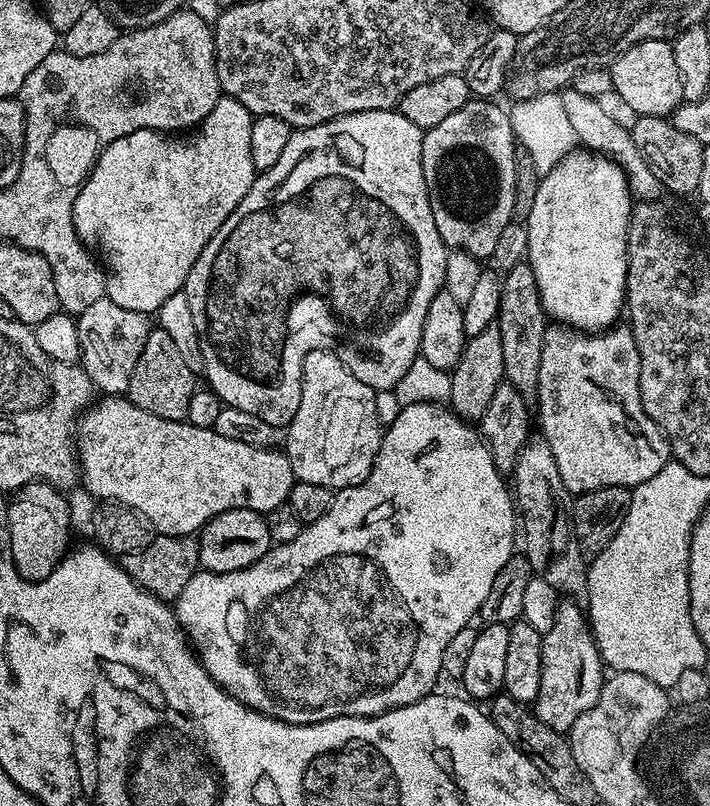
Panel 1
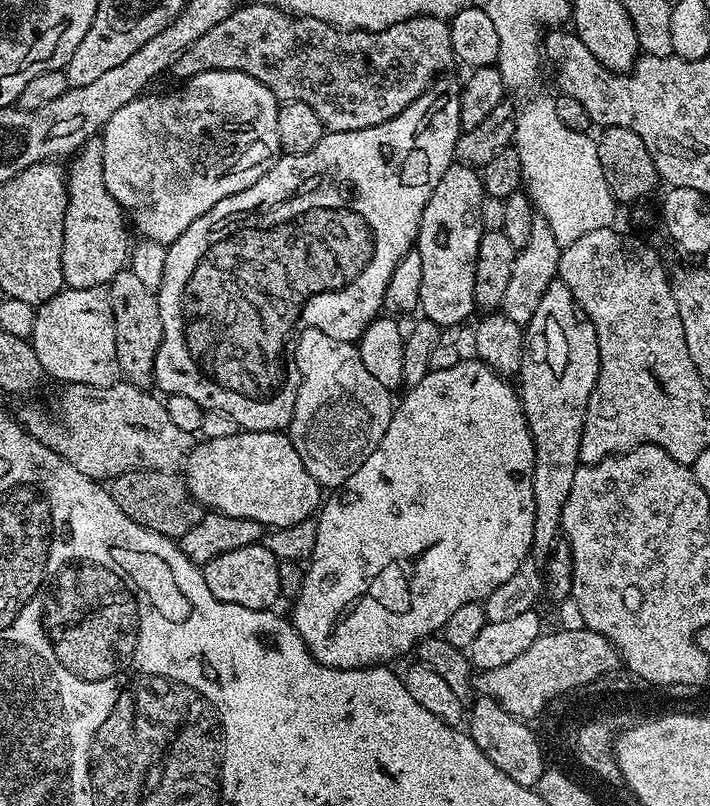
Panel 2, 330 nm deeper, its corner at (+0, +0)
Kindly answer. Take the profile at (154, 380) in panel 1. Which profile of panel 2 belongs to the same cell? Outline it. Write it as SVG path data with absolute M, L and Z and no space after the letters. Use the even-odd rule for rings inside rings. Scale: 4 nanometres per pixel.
M130 270L117 274L106 291L114 314L114 342L121 377L136 388L147 389L153 383L156 355L162 346L162 314L157 293L147 288L138 279L138 274Z

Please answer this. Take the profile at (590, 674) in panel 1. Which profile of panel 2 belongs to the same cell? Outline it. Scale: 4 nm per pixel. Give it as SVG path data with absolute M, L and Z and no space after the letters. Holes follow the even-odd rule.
M554 282L546 290L542 302L538 302L538 310L534 310L534 318L530 318L530 322L524 328L524 349L522 350L522 366L518 373L518 395L521 404L524 405L524 417L528 420L528 432L532 436L532 445L534 446L534 474L532 475L532 493L534 494L534 534L532 535L531 555L537 556L540 562L547 561L548 556L552 553L554 541L561 535L562 529L562 510L566 506L566 498L570 498L570 486L574 482L574 474L580 464L580 439L582 438L582 430L584 429L584 419L586 418L586 406L590 402L590 394L594 390L594 382L598 378L598 366L600 359L598 358L598 338L596 331L588 316L577 304L575 298L570 294L570 290L563 282Z

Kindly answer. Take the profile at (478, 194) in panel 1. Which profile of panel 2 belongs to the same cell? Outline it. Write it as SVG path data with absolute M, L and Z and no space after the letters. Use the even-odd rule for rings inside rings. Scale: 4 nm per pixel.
M454 162L442 174L442 178L438 182L438 186L434 186L434 190L430 194L430 198L424 207L424 213L420 219L420 228L416 231L414 241L414 251L422 258L422 290L420 291L419 311L423 313L427 319L432 320L435 324L441 326L460 326L464 319L476 308L476 299L474 298L474 270L476 269L476 259L478 258L478 242L483 238L486 231L482 220L483 202L486 197L484 190L484 182L481 173L475 167L467 164Z

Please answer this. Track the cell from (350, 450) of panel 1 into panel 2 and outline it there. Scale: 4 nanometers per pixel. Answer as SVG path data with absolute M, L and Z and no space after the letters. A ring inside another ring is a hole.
M308 326L295 338L294 351L296 365L300 371L300 389L296 395L292 420L286 429L294 450L298 450L298 458L302 458L302 466L306 466L309 474L317 484L328 490L339 489L366 462L366 458L382 442L382 434L392 421L394 411L393 393L366 366L362 366L360 349L353 341L339 340L330 332L323 332L314 326Z

